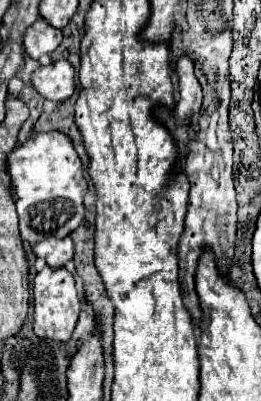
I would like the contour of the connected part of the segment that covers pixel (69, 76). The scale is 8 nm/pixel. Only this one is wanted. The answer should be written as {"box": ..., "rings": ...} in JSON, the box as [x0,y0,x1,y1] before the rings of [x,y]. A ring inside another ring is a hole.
{"box":[31,60,75,102],"rings":[[[67,60],[51,62],[49,66],[41,66],[31,74],[33,88],[47,100],[63,102],[75,92],[75,72]]]}

